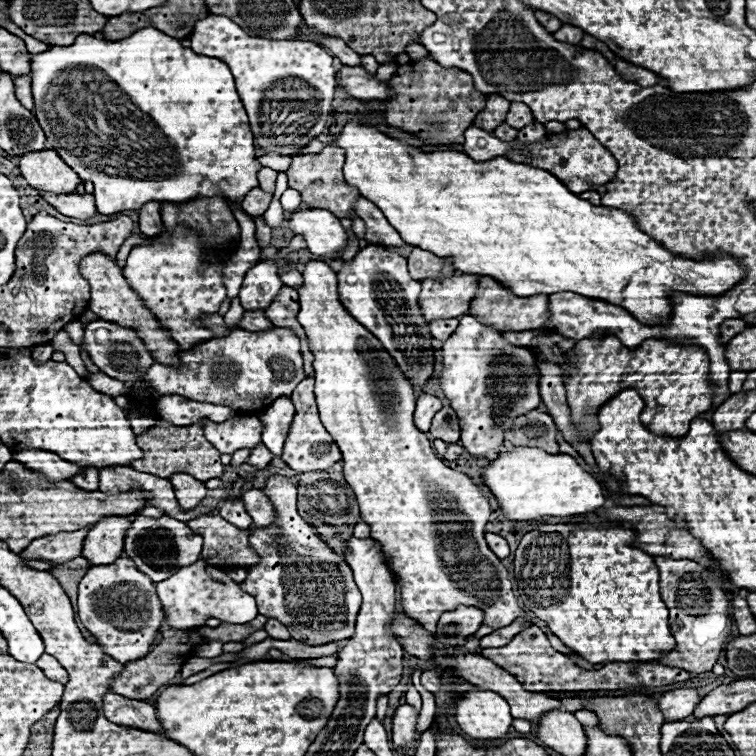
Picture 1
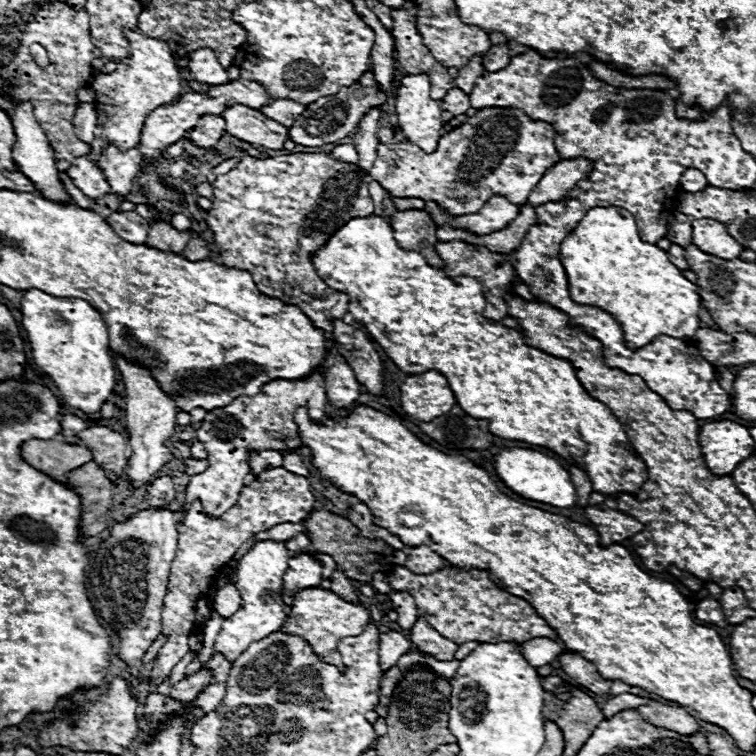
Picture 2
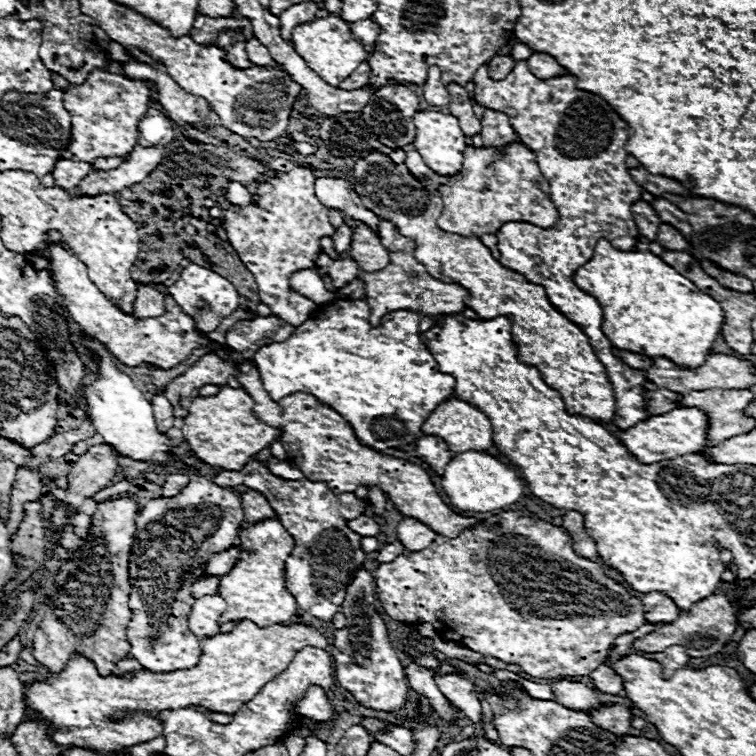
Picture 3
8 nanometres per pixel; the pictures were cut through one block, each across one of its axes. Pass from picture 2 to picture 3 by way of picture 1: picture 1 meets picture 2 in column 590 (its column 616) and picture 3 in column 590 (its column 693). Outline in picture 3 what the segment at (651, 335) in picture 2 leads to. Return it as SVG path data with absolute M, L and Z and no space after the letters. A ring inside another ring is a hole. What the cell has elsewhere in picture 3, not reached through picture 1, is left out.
M606 238L598 240L592 260L574 272L574 282L584 292L590 292L590 296L598 298L604 312L602 332L608 336L612 346L620 350L644 354L650 358L668 358L678 366L698 368L706 360L706 354L710 352L710 346L722 326L720 304L698 288L684 286L682 282L686 282L686 278L668 266L660 256L654 256L652 252L622 252L616 250Z

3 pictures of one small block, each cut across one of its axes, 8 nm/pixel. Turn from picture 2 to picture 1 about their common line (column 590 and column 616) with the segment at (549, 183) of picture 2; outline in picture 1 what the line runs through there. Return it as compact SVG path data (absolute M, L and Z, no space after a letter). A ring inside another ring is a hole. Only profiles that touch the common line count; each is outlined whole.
M586 128L564 130L560 134L546 134L540 142L532 144L514 142L514 146L506 152L506 158L516 164L526 162L530 166L550 172L574 194L582 194L586 190L596 190L598 186L604 186L614 178L614 172L618 170L614 156L610 156L610 152L606 152L606 148L602 148L602 144L598 144L598 140L594 140L594 136L590 136Z

